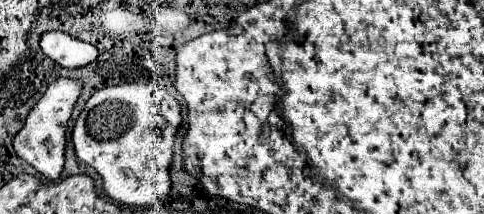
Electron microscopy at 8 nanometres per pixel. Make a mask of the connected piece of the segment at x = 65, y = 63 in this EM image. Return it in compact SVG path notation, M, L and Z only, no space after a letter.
M45 32L41 50L63 68L83 68L97 58L97 48L93 44L77 40L67 32Z

